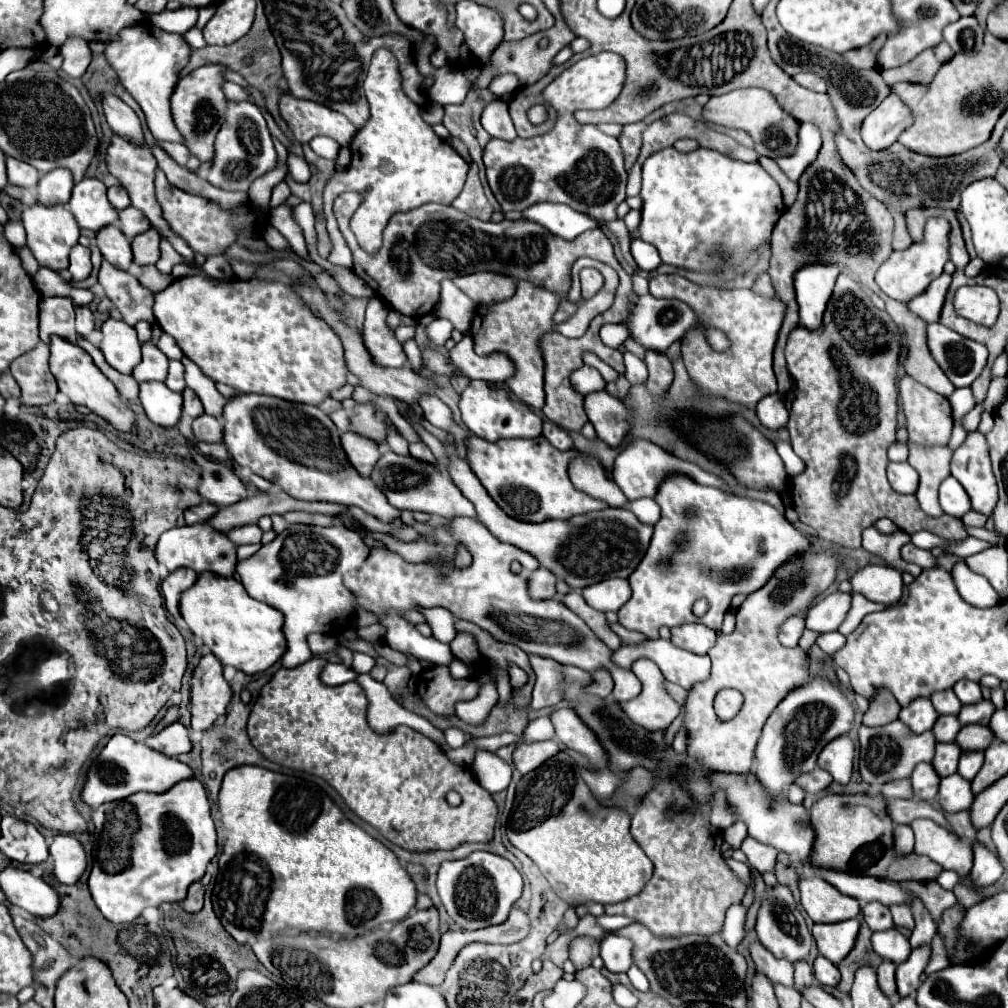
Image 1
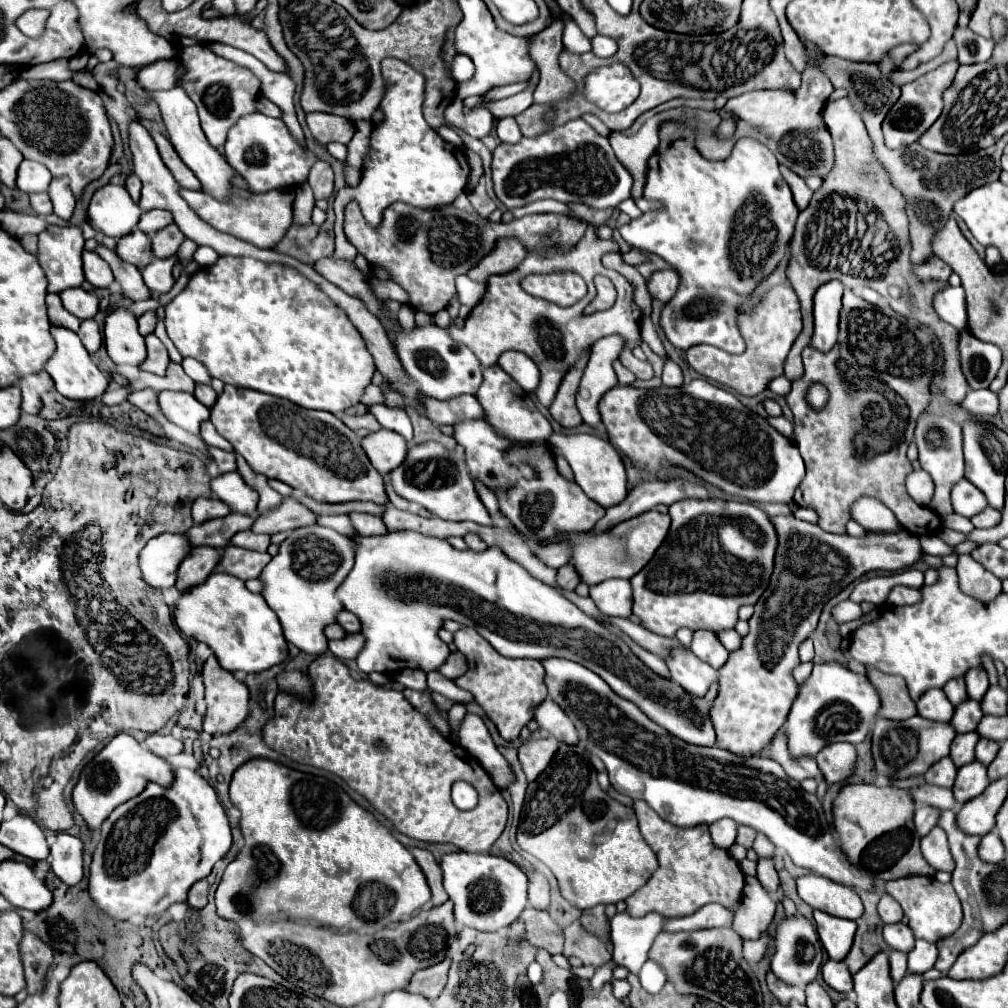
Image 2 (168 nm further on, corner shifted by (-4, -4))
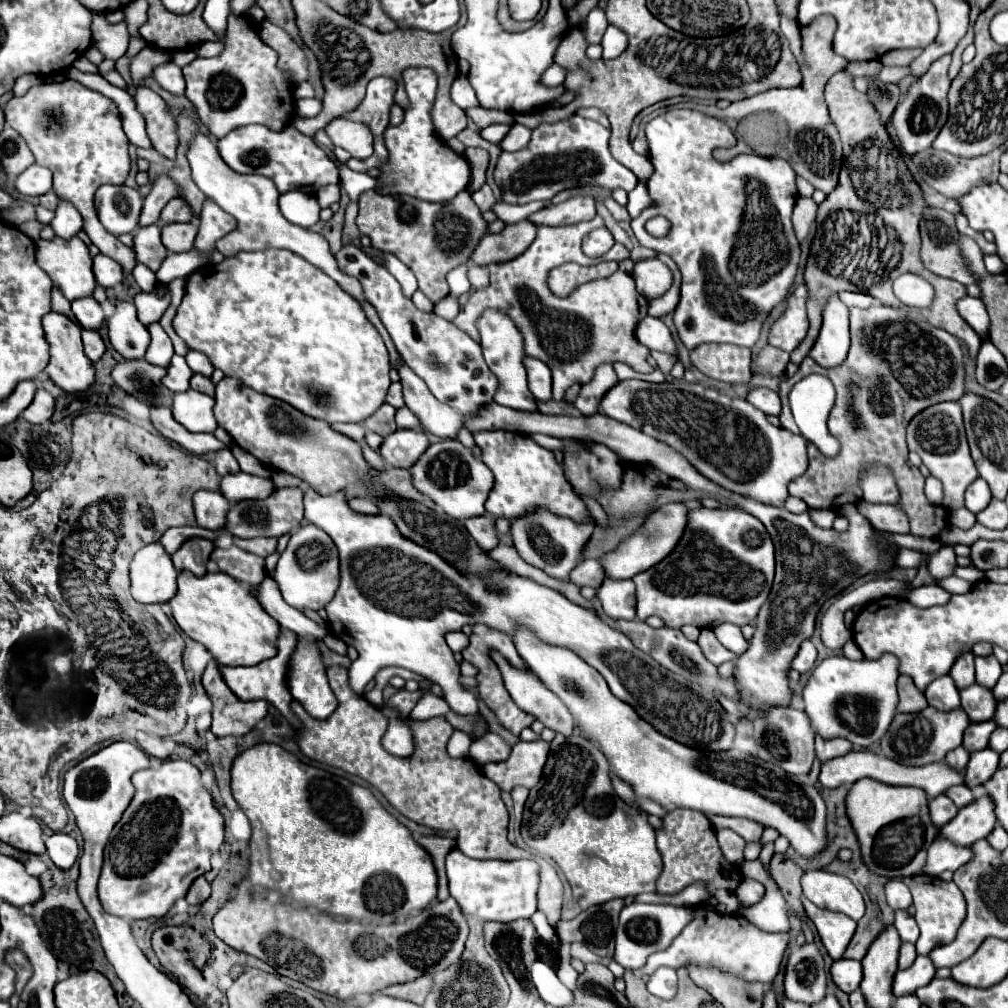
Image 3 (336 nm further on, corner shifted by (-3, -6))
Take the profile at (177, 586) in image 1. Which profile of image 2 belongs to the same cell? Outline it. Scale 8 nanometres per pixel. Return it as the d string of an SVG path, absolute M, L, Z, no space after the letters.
M193 547L191 555L177 569L177 591L185 593L187 587L203 583L211 575L219 559L221 553L215 547Z

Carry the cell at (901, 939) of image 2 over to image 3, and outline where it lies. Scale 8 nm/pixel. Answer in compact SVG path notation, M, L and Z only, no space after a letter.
M898 909L896 911L896 917L894 917L894 925L900 933L900 939L902 941L908 941L908 943L916 943L918 939L918 925L916 925L916 919L908 913L908 911L902 911Z

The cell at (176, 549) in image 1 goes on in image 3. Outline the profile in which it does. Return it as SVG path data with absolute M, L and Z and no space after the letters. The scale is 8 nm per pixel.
M162 545L142 547L130 563L130 593L138 603L166 603L176 593L176 569Z

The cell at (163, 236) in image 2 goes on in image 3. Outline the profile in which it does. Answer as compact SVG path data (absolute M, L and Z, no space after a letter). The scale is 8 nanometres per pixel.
M170 223L162 227L162 243L168 251L190 251L194 247L194 239L198 233L198 223Z

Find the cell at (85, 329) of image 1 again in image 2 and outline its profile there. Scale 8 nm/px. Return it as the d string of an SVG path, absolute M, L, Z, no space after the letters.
M93 319L81 321L81 327L79 327L77 335L79 335L81 343L85 345L85 349L89 353L95 353L101 347L101 331L99 331L99 325Z

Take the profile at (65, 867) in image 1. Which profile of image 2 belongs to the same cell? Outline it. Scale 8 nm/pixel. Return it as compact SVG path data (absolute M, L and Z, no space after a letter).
M57 833L53 843L53 857L49 857L49 863L53 861L53 873L65 883L65 885L77 885L83 879L83 843L81 839L69 835L69 833Z

